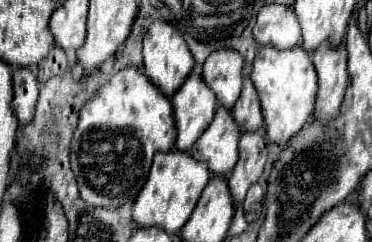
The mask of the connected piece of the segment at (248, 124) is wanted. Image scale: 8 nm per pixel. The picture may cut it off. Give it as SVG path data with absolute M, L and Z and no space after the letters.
M244 78L244 88L238 102L232 108L232 118L240 126L242 134L262 128L262 106L250 78Z

